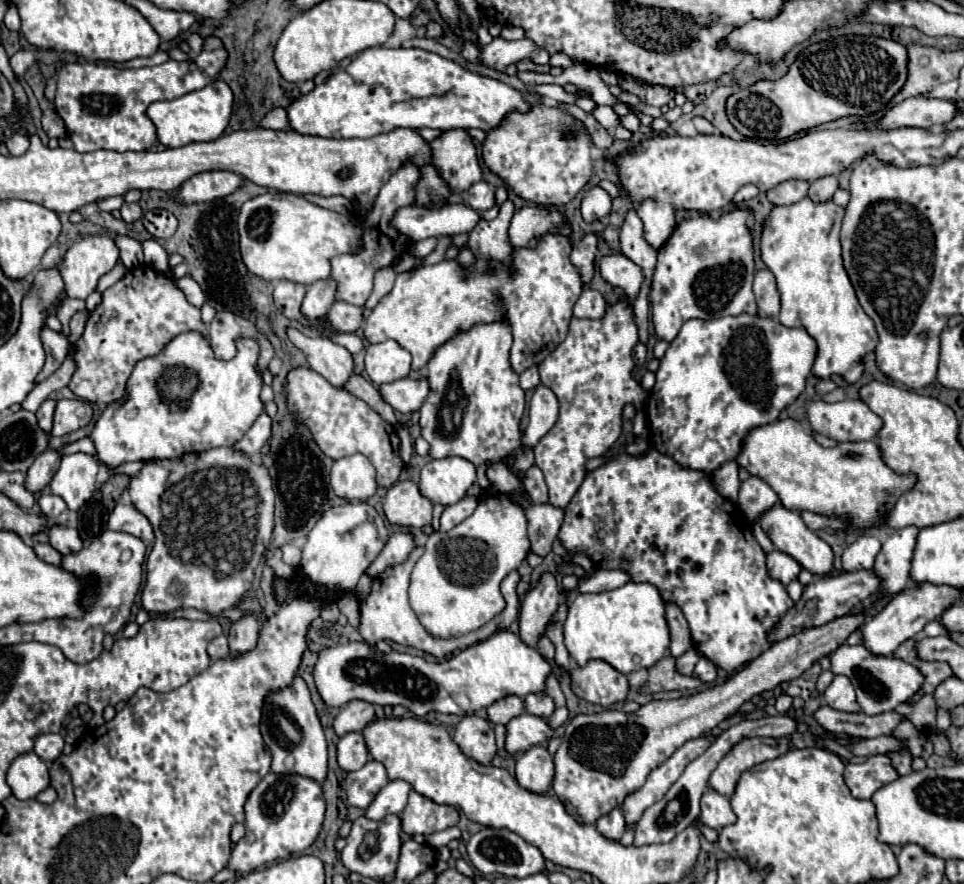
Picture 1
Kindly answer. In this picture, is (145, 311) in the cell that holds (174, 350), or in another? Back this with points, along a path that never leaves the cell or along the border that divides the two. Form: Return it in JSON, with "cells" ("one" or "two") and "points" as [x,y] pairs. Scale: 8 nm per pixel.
{"cells":"two","points":[[145,357],[152,357],[161,351],[162,346],[165,346],[166,342],[169,342],[170,338],[174,337],[174,334],[194,330]]}

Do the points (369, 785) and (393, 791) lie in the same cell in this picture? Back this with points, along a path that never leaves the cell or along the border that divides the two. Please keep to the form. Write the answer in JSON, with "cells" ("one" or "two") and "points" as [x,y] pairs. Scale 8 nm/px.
{"cells":"two","points":[[365,810],[369,808],[377,793],[390,780]]}

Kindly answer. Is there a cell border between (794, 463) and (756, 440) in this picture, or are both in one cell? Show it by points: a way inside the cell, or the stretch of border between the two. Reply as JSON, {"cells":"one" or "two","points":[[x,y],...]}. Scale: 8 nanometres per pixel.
{"cells":"one","points":[[778,449]]}

